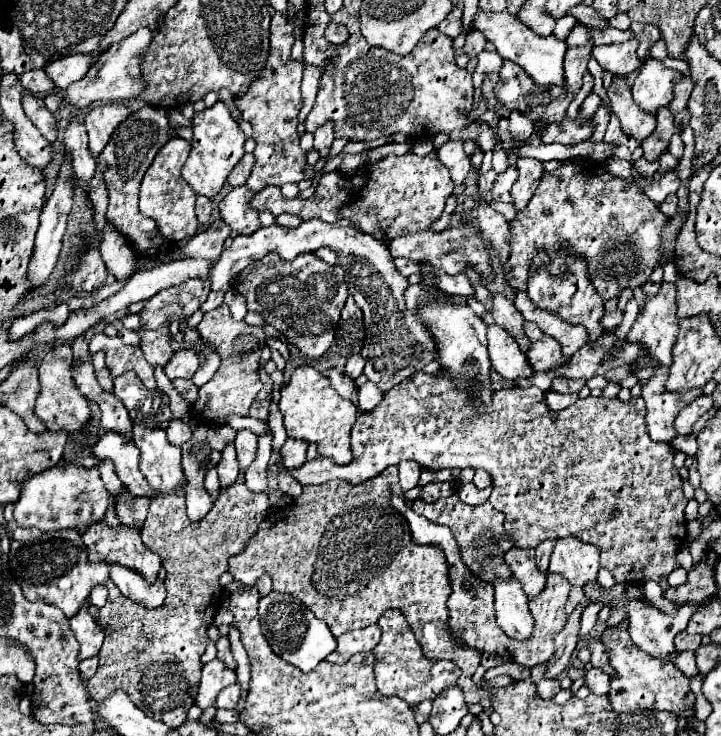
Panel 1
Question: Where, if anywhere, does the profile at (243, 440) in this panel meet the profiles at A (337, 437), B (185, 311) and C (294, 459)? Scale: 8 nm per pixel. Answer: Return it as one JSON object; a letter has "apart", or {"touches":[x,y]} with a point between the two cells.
{"A":"apart","B":"apart","C":"apart"}

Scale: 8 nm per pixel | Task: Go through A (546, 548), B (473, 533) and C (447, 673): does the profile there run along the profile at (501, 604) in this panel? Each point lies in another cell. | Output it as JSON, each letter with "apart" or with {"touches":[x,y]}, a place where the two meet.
{"A":"apart","B":{"touches":[502,579]},"C":"apart"}

